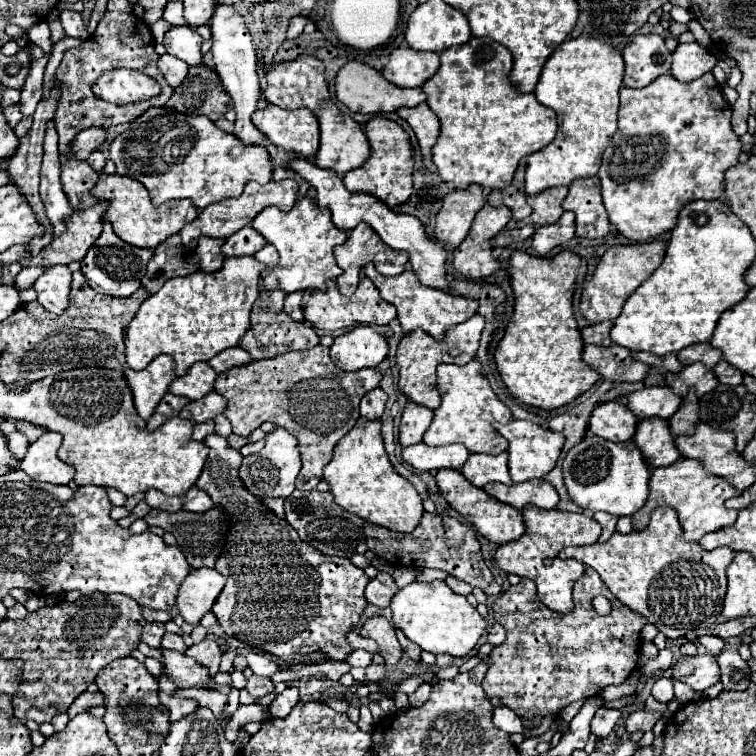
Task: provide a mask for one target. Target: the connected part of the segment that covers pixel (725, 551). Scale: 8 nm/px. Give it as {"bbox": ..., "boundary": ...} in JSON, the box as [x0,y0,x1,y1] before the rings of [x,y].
{"bbox":[559,506,735,638],"boundary":[[[659,506],[651,514],[651,522],[643,530],[633,530],[629,534],[619,534],[615,532],[607,542],[603,544],[591,544],[591,546],[581,546],[581,548],[563,548],[559,552],[559,558],[575,558],[583,562],[585,566],[595,568],[601,574],[601,580],[605,586],[623,602],[627,604],[633,612],[645,616],[651,624],[655,624],[663,634],[669,638],[681,638],[689,630],[697,630],[701,624],[705,628],[713,626],[717,620],[721,620],[721,608],[723,608],[723,598],[727,590],[727,578],[725,570],[731,564],[735,552],[729,546],[715,548],[711,552],[703,550],[699,542],[687,542],[683,538],[683,530],[679,526],[679,518],[675,510],[669,506]]]}

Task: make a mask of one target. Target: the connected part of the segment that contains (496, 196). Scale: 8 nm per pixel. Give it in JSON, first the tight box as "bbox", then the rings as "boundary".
{"bbox":[487,166,531,220],"boundary":[[[523,166],[517,170],[515,180],[511,186],[503,188],[503,190],[493,190],[487,196],[487,202],[491,206],[501,206],[505,204],[507,208],[513,210],[513,218],[515,220],[523,220],[531,214],[531,206],[527,204],[527,194],[523,190]]]}

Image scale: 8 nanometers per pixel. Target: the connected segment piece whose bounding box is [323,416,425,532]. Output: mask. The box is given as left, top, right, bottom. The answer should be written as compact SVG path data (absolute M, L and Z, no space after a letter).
M361 416L357 424L335 444L333 460L325 466L323 476L331 484L331 494L343 510L393 532L415 530L425 512L415 486L399 476L391 466L383 446L379 420L367 420Z

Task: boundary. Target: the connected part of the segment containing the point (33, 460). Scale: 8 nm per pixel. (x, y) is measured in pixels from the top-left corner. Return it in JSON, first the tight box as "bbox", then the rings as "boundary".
{"bbox":[19,432,75,484],"boundary":[[[45,432],[29,446],[27,456],[21,460],[19,468],[39,482],[69,484],[75,476],[75,470],[73,466],[57,458],[59,446],[61,446],[61,434]]]}

